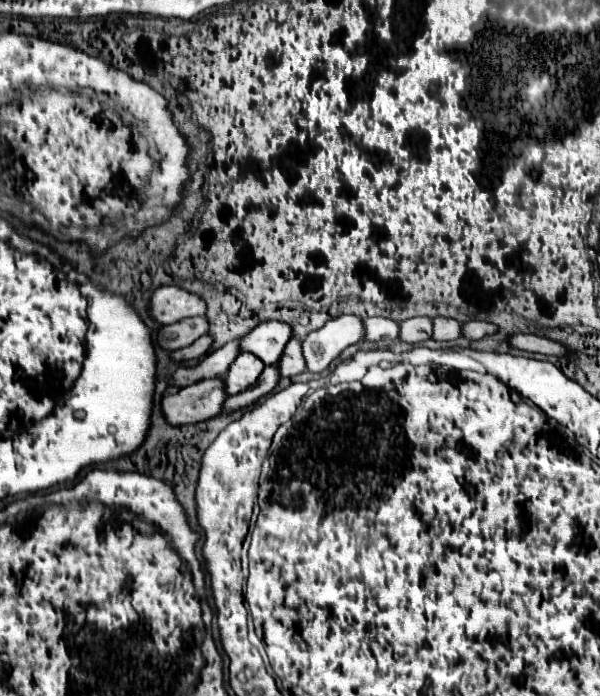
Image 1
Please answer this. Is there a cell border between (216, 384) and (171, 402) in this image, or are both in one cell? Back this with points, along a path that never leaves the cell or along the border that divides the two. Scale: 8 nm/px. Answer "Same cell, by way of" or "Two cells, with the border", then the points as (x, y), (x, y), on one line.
Same cell, by way of (207, 387)

